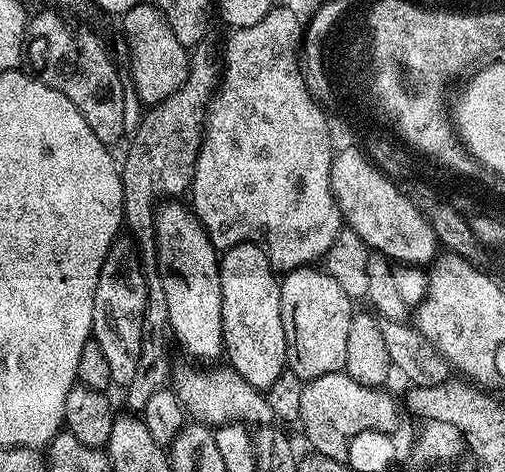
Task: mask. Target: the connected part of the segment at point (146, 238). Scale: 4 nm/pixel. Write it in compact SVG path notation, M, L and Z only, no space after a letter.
M210 42L193 45L190 52L190 69L184 86L176 90L159 104L153 105L150 112L138 124L138 129L129 137L130 149L126 161L120 164L124 206L122 218L124 228L132 237L138 250L138 260L142 264L142 274L146 283L146 301L142 333L140 334L140 363L132 382L125 385L126 404L131 413L140 414L148 406L148 398L156 390L171 383L170 371L174 368L176 341L168 322L168 302L164 298L164 282L158 273L158 247L154 237L154 213L163 202L173 201L187 195L190 181L194 179L195 160L198 147L202 144L202 126L206 116L206 105L220 78L219 61L214 61L214 48Z

